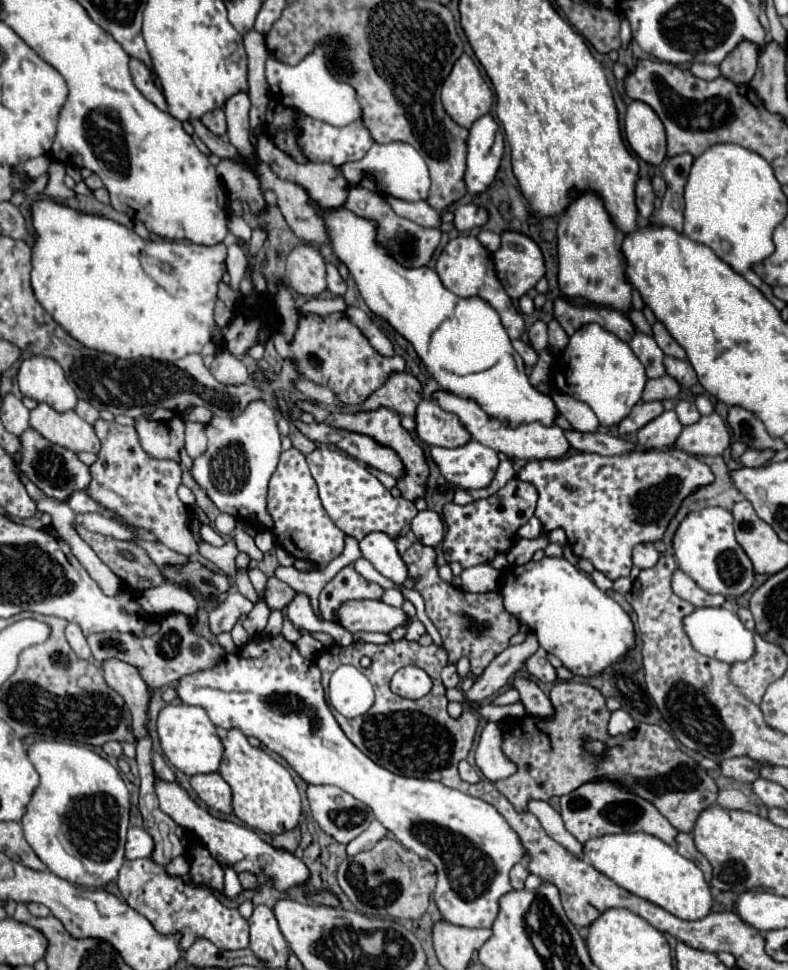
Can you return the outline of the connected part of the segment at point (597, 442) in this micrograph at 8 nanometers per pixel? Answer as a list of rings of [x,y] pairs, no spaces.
[[[565,430],[565,438],[579,452],[597,452],[603,456],[615,456],[615,454],[635,450],[635,444],[625,442],[621,438],[615,438],[615,436],[609,436],[609,434],[601,434],[601,432]]]

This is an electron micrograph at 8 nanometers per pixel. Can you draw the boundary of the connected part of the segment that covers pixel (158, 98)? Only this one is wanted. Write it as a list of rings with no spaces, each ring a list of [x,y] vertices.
[[[131,58],[129,62],[129,70],[131,70],[131,76],[133,76],[133,82],[135,86],[139,88],[139,92],[151,100],[159,110],[167,110],[167,102],[163,98],[163,92],[155,86],[155,80],[153,80],[153,72],[137,58]]]

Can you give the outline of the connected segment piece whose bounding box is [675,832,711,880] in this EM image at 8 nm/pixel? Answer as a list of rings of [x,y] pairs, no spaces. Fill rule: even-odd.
[[[679,832],[675,840],[677,840],[677,852],[679,852],[681,856],[685,856],[687,860],[693,860],[693,862],[705,872],[705,876],[707,876],[707,880],[709,880],[709,878],[711,878],[711,866],[709,866],[707,858],[697,852],[697,848],[695,848],[695,844],[693,844],[693,836],[691,836],[691,834],[685,834],[685,832]]]

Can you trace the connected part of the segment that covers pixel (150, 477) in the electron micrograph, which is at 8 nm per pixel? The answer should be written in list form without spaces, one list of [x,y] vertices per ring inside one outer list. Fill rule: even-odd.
[[[99,418],[95,422],[95,432],[101,440],[101,450],[97,454],[97,462],[91,466],[93,480],[87,494],[107,508],[113,508],[129,524],[153,532],[167,548],[185,556],[195,554],[197,542],[187,526],[189,508],[185,508],[185,504],[177,498],[177,488],[181,484],[179,464],[173,460],[153,460],[147,456],[139,446],[133,426],[121,426]]]

